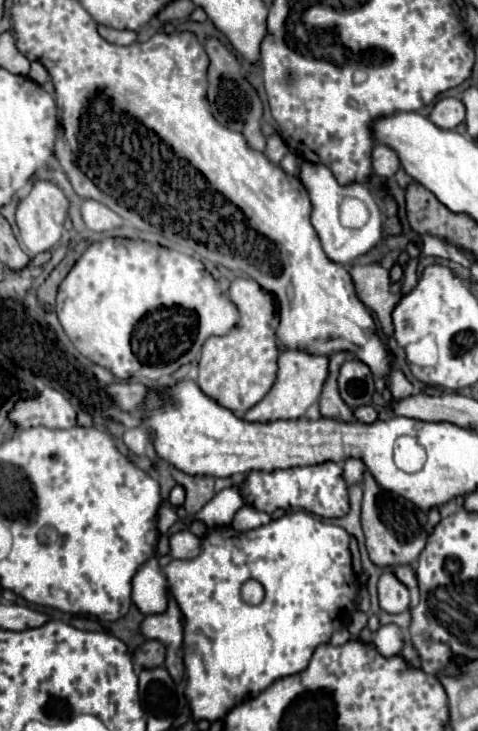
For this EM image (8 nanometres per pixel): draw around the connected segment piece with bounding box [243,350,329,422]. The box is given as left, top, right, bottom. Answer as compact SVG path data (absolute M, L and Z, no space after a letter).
M285 350L279 356L279 370L277 370L277 380L269 394L255 404L251 410L245 412L243 420L247 422L275 422L283 418L301 418L305 416L307 408L319 400L319 392L323 388L323 382L327 378L327 366L329 358L325 356L311 356L299 350Z

